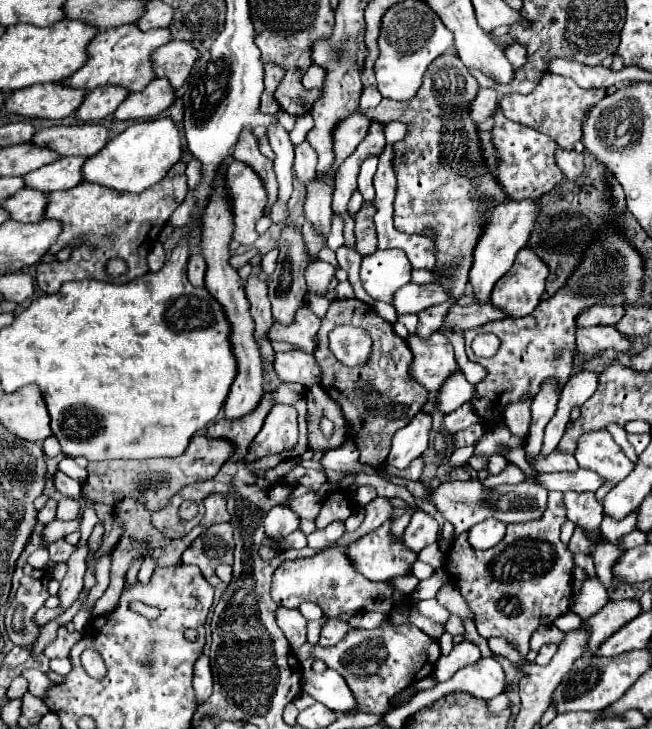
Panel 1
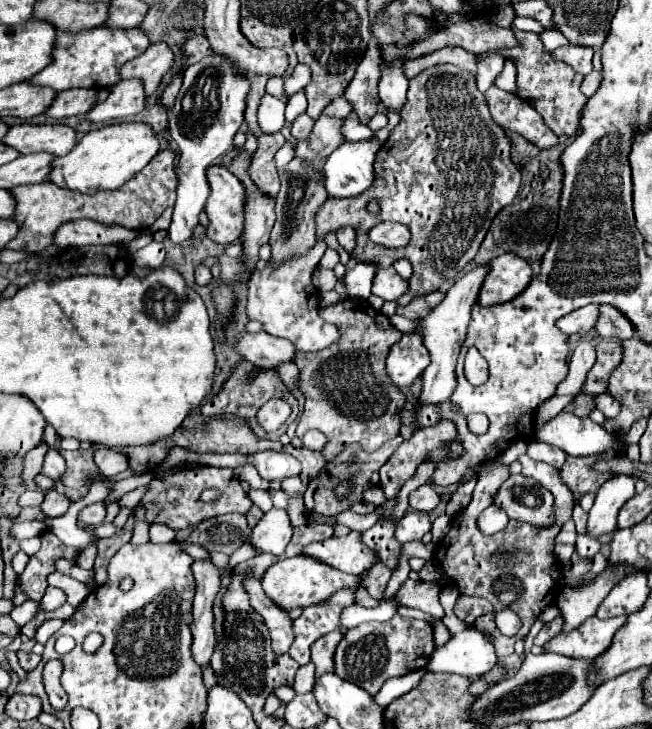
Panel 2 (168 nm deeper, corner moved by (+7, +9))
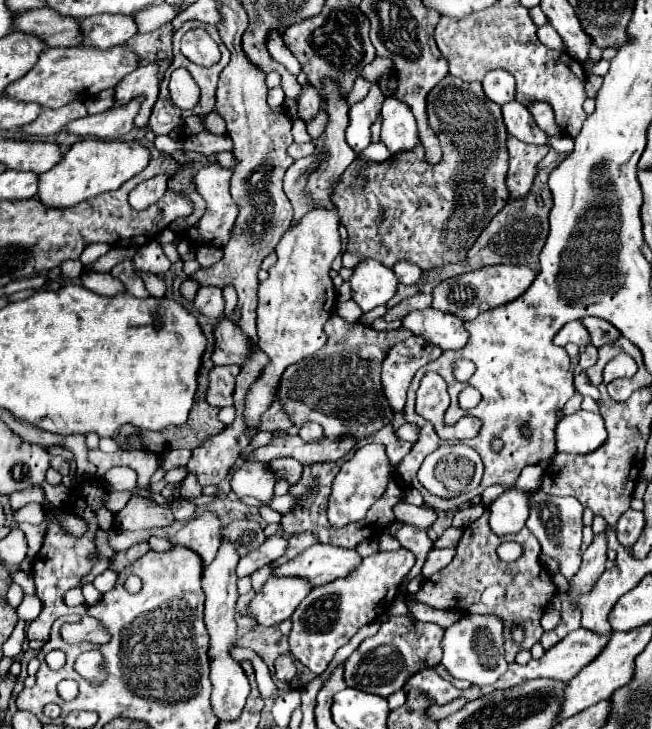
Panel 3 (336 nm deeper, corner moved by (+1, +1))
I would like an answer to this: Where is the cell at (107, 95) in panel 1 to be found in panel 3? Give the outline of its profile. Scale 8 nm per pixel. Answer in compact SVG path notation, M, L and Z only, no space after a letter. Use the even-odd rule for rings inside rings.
M74 101L66 107L58 107L58 109L42 109L42 115L38 115L32 123L24 125L20 131L24 135L40 135L40 137L48 137L48 135L56 135L62 131L62 127L74 119L86 117L86 107L80 101Z

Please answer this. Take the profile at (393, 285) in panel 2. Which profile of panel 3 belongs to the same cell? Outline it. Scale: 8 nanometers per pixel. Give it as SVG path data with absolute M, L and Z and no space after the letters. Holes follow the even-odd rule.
M364 259L352 269L352 277L348 279L354 289L352 299L366 313L378 305L386 305L396 293L398 279L392 269L384 267L374 259Z

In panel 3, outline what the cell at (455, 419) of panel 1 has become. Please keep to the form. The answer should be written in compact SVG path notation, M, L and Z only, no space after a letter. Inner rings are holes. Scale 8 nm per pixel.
M406 423L406 425L402 425L402 427L396 429L396 437L402 439L402 441L410 441L410 443L414 443L414 441L418 439L418 427Z

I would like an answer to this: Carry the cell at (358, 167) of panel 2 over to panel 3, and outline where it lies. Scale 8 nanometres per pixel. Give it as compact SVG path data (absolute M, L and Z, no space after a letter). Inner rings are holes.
M370 143L360 155L358 155L360 159L364 159L364 161L384 161L384 159L388 159L390 157L390 153L388 153L388 149L386 149L386 145L384 143Z

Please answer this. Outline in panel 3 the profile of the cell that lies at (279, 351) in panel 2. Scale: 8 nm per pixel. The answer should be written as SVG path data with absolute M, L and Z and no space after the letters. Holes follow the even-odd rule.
M222 319L214 327L214 365L242 365L250 355L250 341L230 319Z

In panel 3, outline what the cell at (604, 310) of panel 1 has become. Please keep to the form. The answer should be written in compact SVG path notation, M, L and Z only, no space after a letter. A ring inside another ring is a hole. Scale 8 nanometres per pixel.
M572 321L572 323L566 323L558 335L554 337L554 345L558 347L564 347L566 343L574 343L578 347L586 347L590 343L590 335L586 331L586 327L580 323L580 321Z

